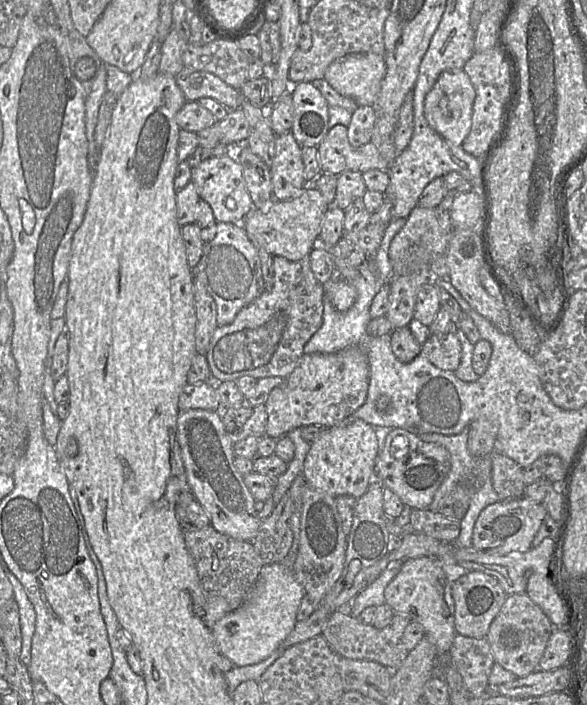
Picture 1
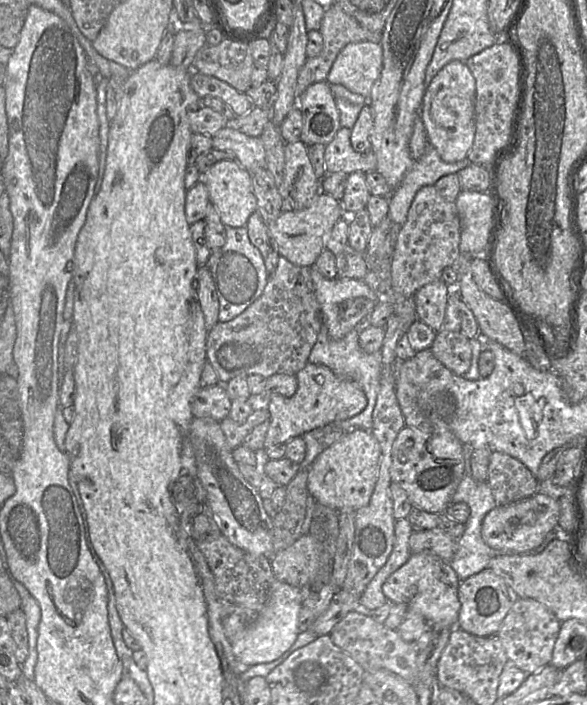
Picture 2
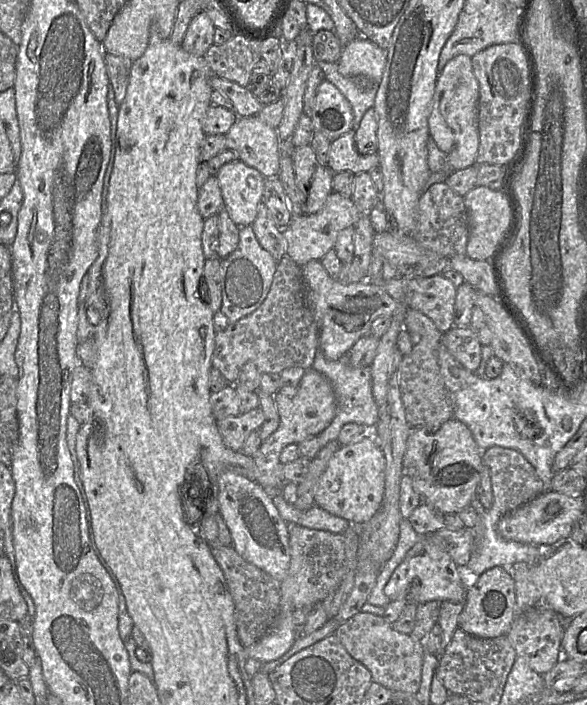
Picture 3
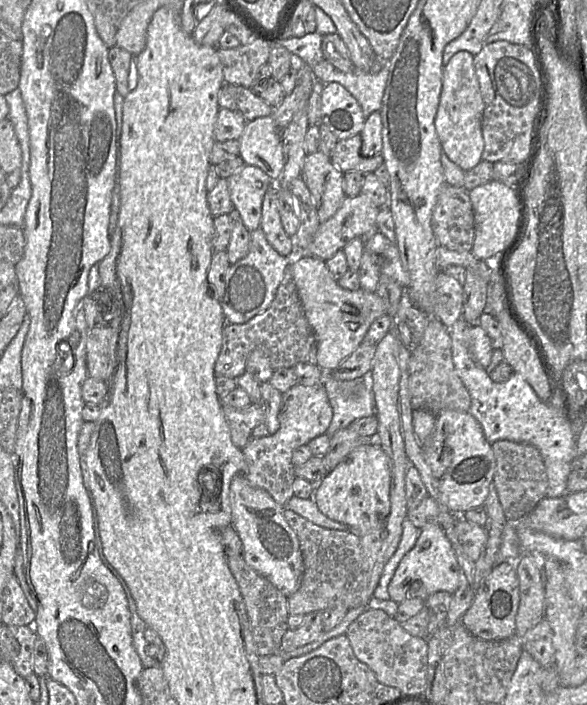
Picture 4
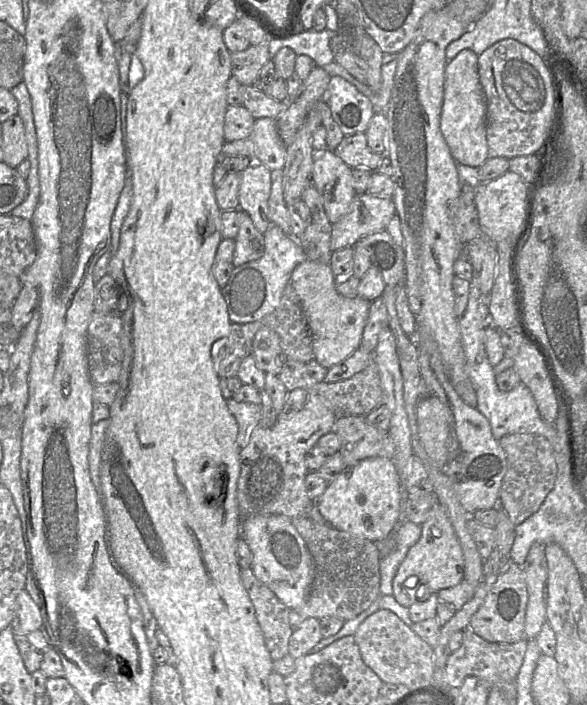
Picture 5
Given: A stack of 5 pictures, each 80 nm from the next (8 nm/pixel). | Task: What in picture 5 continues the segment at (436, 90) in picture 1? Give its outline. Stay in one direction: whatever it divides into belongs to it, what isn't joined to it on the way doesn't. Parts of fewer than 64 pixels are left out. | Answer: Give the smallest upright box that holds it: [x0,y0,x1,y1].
[440,49,488,167]

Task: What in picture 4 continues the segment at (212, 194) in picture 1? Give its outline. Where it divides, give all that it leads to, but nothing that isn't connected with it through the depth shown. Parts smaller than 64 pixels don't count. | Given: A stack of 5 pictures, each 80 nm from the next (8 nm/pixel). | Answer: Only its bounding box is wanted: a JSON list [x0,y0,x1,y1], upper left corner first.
[226,165,272,232]

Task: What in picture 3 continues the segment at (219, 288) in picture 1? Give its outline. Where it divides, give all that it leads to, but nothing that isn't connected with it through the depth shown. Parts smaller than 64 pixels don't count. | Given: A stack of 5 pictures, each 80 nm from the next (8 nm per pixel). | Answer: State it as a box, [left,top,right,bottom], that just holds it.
[220,227,277,323]

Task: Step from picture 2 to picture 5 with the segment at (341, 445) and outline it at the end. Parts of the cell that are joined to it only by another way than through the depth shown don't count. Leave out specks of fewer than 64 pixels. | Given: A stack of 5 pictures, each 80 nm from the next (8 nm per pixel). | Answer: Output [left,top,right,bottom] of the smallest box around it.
[315,458,403,542]

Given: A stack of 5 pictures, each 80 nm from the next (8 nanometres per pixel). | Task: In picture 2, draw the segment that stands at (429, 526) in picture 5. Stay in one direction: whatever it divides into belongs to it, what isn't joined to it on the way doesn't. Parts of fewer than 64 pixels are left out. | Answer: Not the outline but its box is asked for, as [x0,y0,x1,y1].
[382,553,460,631]

